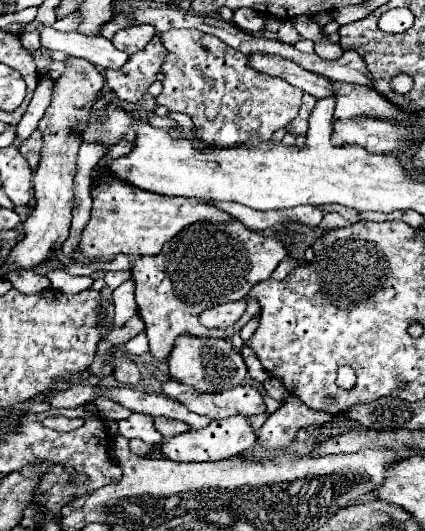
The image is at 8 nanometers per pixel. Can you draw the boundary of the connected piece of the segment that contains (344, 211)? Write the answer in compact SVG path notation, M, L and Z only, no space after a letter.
M339 204L323 205L322 210L324 211L324 214L336 212L352 223L361 220L361 214L359 211Z

